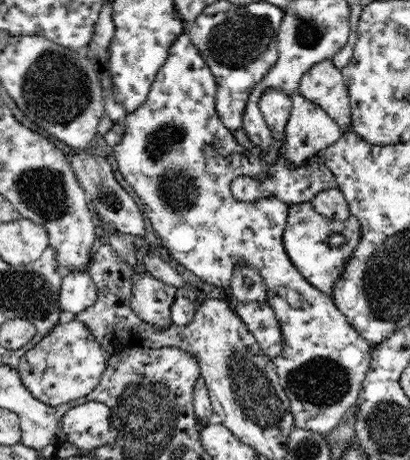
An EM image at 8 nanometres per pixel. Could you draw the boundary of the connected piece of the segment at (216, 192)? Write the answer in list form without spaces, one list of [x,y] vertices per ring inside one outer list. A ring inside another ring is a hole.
[[[186,31],[169,47],[169,57],[158,71],[146,103],[124,118],[125,141],[114,150],[117,170],[140,199],[158,241],[187,274],[227,290],[236,267],[251,267],[262,276],[267,287],[266,302],[278,318],[283,337],[283,349],[274,358],[274,363],[281,387],[285,388],[289,399],[290,413],[295,419],[294,427],[328,436],[343,419],[344,413],[357,403],[362,382],[370,369],[372,346],[349,324],[333,298],[318,291],[293,266],[284,246],[289,206],[274,197],[261,198],[253,203],[233,197],[231,183],[236,177],[249,176],[263,182],[271,171],[269,165],[259,157],[262,152],[260,147],[247,148],[236,142],[232,131],[222,124],[216,103],[217,86],[211,69]]]

